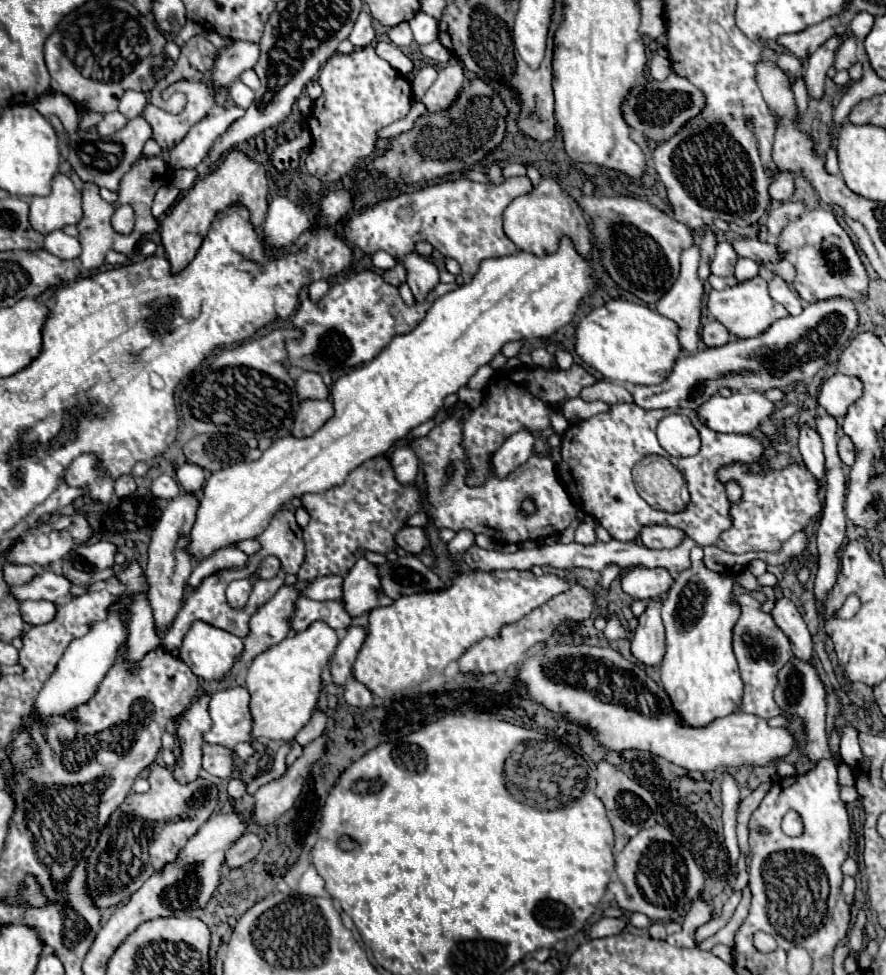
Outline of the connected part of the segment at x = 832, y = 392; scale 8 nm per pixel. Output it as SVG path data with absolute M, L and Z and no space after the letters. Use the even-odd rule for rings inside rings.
M834 374L830 376L820 390L818 402L826 408L832 416L844 416L848 406L854 404L862 396L862 382L858 378L846 376L846 374Z

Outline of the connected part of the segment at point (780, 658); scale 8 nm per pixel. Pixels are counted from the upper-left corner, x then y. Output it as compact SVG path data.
M740 594L734 596L734 602L740 606L740 618L732 630L732 646L740 666L740 676L744 680L742 712L768 720L782 712L774 702L774 686L778 686L778 670L782 670L782 666L786 666L794 654L786 634L776 626L770 612L762 612L762 604L756 598L750 594Z

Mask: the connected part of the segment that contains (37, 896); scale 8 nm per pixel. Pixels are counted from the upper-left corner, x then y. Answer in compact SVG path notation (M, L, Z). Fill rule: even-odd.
M32 876L26 878L26 888L22 890L22 896L20 896L24 902L28 902L30 906L44 906L46 904L46 898L42 896L36 880Z

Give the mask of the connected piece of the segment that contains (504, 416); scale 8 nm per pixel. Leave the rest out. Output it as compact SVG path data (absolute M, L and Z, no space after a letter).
M572 364L572 368L544 368L544 366L520 366L512 370L498 370L490 378L484 390L484 402L478 408L472 408L468 418L464 418L462 428L462 446L466 450L466 484L482 486L490 476L492 454L502 446L502 442L520 432L540 432L550 426L550 414L560 410L560 404L578 398L582 388L592 386L596 378L586 372L582 366Z

